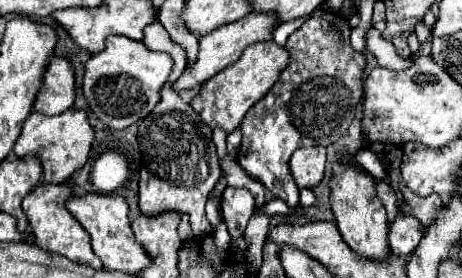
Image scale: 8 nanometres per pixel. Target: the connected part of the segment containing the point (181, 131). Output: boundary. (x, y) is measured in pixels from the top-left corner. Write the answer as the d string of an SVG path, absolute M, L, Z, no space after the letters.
M156 20L152 26L144 28L144 46L150 50L162 50L168 52L174 60L172 74L166 82L166 86L160 92L160 102L156 108L140 122L138 128L138 144L142 152L142 168L140 168L140 212L144 216L158 216L164 212L178 212L188 214L192 222L192 230L196 236L208 234L210 224L204 218L204 206L208 200L208 194L214 190L216 182L222 176L222 170L218 166L216 148L212 144L212 132L204 122L200 122L200 116L194 114L190 104L186 104L174 90L172 84L180 78L184 66L186 66L186 50L176 44L164 26Z

